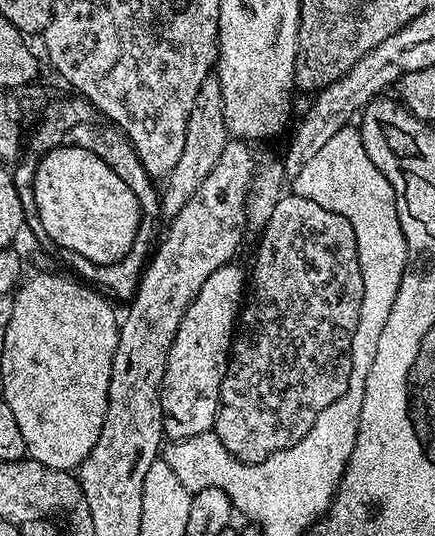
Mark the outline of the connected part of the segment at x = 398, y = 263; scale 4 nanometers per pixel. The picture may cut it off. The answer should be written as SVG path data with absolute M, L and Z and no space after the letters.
M349 124L337 131L337 135L333 135L333 139L317 151L315 158L305 163L305 167L294 177L293 185L294 196L313 199L313 203L325 207L325 211L337 211L337 215L345 215L345 219L349 219L361 263L363 294L359 318L365 325L371 325L371 329L382 331L393 312L393 302L401 287L407 266L407 244L401 231L401 219L397 215L393 187L389 187L389 179L381 175L373 159L369 159L369 151L365 151L358 128Z

